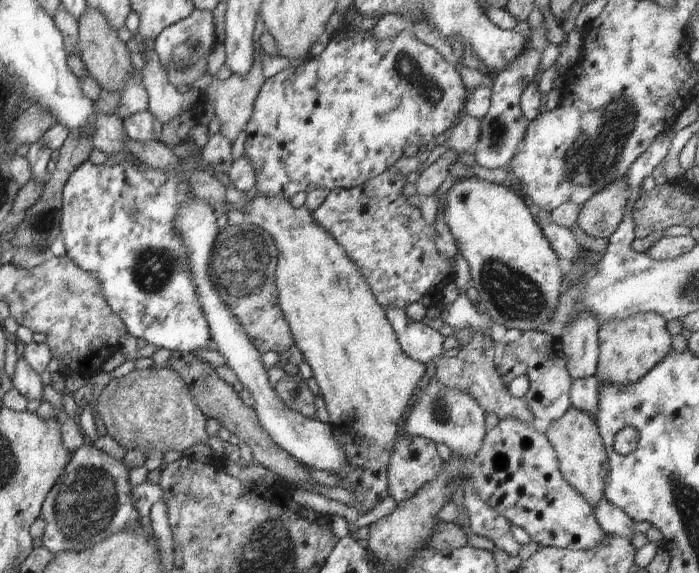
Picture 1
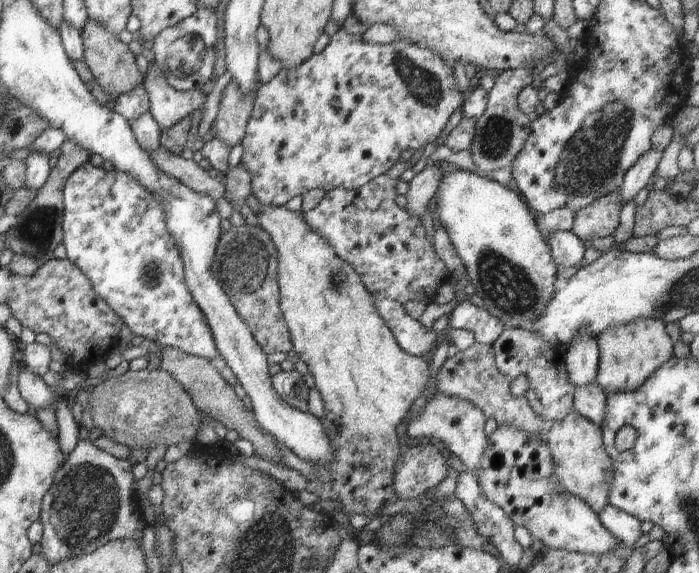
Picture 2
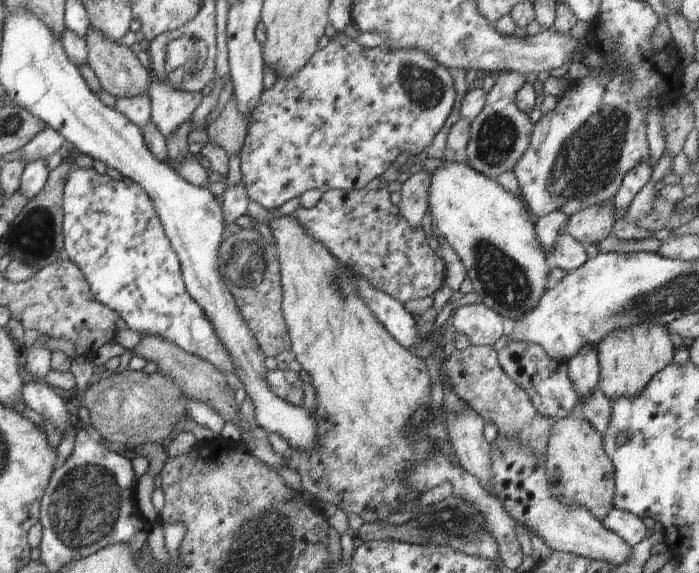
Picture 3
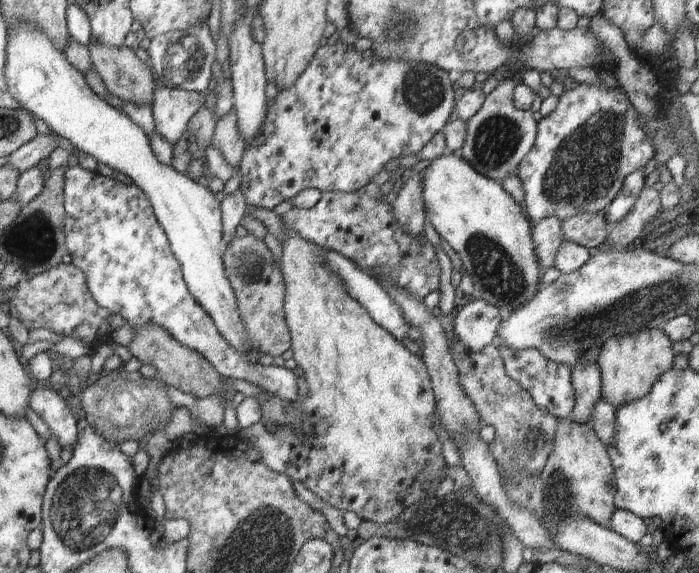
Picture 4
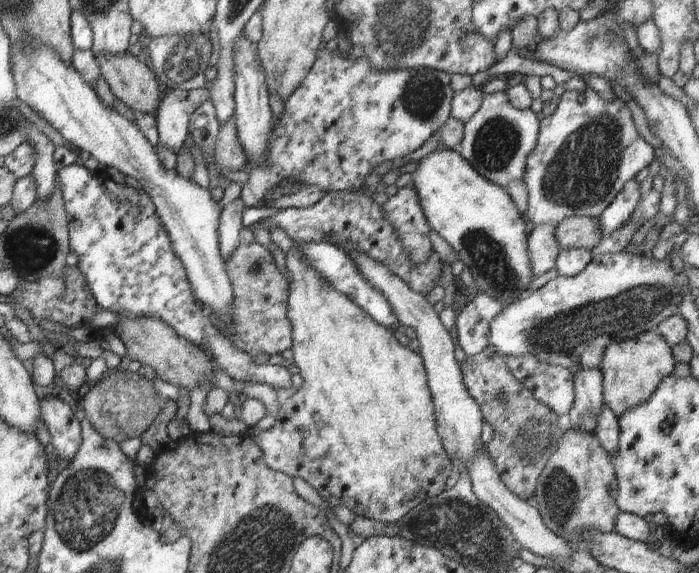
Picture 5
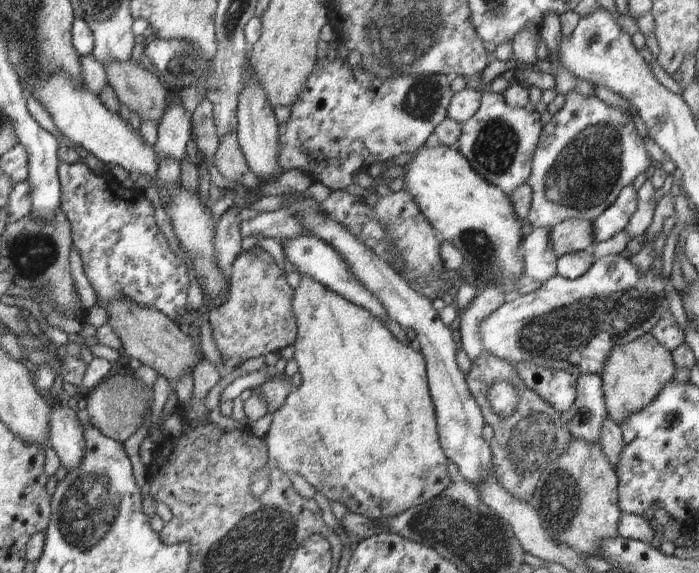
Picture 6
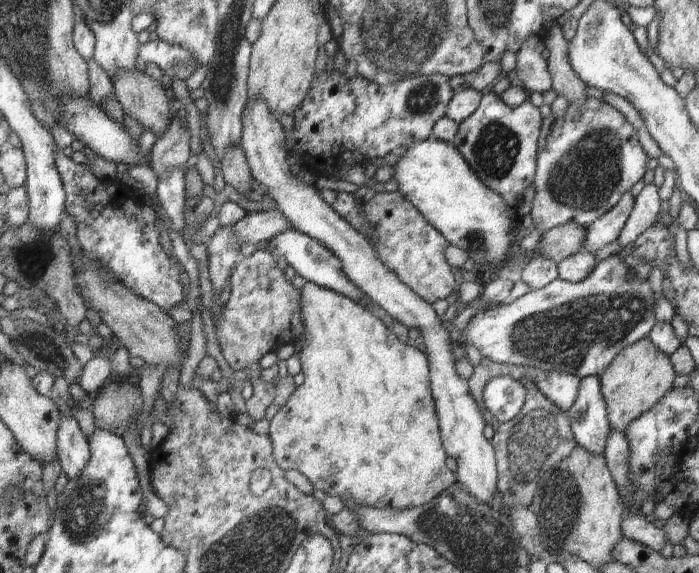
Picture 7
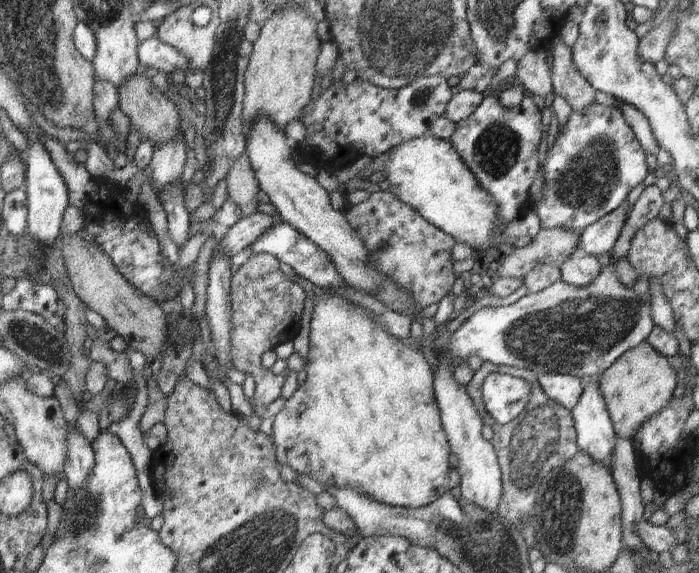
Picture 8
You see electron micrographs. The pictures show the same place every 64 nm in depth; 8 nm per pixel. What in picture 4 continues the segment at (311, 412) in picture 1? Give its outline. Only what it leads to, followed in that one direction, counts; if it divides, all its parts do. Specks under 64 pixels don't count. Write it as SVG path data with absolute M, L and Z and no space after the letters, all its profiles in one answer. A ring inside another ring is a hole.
M82 166L64 172L64 234L72 264L85 277L94 301L111 314L120 314L131 326L160 326L180 344L202 354L224 379L260 386L288 403L299 399L297 377L285 367L263 366L236 352L216 329L212 318L186 287L182 268L154 215L150 200L135 185L123 184Z

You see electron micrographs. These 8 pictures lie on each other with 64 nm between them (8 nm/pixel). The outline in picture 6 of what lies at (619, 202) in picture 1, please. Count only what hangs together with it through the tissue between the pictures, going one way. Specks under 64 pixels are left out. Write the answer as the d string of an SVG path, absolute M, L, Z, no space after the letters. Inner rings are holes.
M569 219L556 224L549 231L548 238L556 258L574 252L587 251L595 245L592 223L586 220Z

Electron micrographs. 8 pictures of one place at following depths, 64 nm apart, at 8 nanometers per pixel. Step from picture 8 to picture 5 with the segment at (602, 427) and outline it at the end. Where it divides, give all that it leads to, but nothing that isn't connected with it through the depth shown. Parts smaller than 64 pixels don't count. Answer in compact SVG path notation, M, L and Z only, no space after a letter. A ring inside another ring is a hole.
M582 368L574 374L575 402L562 423L570 430L584 430L595 434L598 414L605 405L603 400L603 378L600 370Z

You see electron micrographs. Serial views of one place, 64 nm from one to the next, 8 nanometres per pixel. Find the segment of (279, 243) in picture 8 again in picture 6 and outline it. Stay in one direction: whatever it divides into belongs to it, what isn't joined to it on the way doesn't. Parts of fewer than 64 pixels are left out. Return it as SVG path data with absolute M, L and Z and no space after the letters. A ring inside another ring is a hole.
M313 236L286 238L286 240L282 240L282 250L288 258L286 263L297 270L300 275L304 274L304 276L314 278L314 280L320 282L324 288L328 288L328 290L332 290L332 292L364 308L364 310L368 310L372 316L376 316L376 318L382 322L389 317L386 310L384 310L384 305L380 304L380 300L378 300L374 294L370 294L358 280L355 280L346 262L339 257L338 252L336 252L332 246L326 244L324 240L320 240Z

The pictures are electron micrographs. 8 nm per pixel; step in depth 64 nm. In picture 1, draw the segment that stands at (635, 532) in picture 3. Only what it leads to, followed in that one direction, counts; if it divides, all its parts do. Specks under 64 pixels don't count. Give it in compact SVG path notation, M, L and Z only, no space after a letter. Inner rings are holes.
M600 499L600 502L593 508L594 516L605 533L618 535L631 540L634 532L634 521L615 504Z

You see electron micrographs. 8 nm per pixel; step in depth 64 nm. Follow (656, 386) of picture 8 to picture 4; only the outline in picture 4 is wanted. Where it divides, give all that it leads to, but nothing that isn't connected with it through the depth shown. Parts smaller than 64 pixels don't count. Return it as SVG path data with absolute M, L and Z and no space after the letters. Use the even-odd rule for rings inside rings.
M660 329L646 330L632 336L610 338L598 354L597 364L601 372L601 396L612 408L642 400L654 386L654 382L668 370L672 370L675 354L673 344Z

